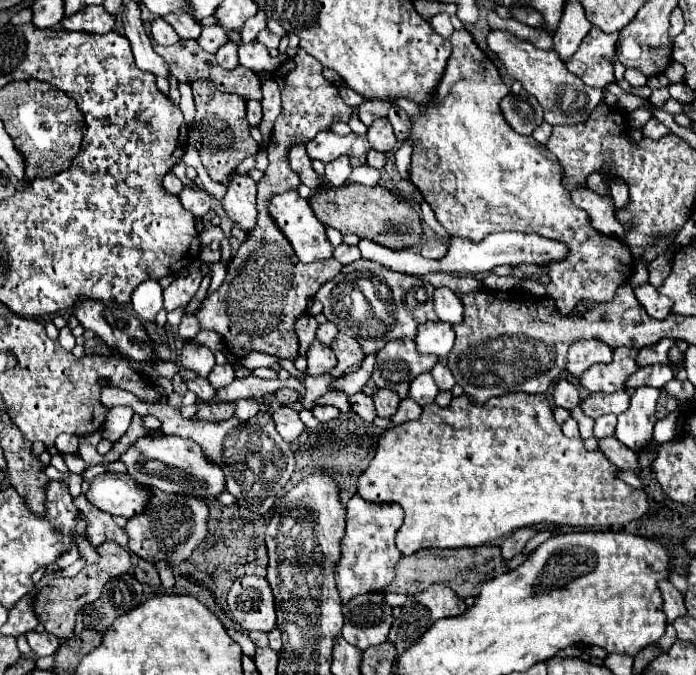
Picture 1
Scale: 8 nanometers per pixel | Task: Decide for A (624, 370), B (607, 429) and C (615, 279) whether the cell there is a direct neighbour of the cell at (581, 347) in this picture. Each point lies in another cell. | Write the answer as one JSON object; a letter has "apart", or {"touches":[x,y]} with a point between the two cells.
{"A":{"touches":[598,363]},"B":"apart","C":"apart"}

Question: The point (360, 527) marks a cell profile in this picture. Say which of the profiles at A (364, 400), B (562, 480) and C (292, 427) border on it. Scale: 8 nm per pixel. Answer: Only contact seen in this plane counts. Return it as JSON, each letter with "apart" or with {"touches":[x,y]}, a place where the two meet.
{"A":"apart","B":{"touches":[402,514]},"C":"apart"}

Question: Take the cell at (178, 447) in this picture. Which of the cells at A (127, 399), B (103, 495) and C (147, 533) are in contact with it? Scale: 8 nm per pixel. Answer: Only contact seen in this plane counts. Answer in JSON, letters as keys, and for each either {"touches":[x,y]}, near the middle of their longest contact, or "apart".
{"A":{"touches":[202,454]},"B":{"touches":[137,481]},"C":{"touches":[179,493]}}

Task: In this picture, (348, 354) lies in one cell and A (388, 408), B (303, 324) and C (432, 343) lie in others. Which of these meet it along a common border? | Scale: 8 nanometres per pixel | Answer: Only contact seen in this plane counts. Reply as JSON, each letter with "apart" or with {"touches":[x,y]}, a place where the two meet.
{"A":"apart","B":"apart","C":"apart"}

